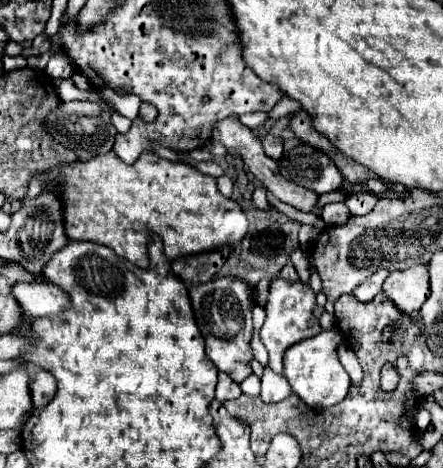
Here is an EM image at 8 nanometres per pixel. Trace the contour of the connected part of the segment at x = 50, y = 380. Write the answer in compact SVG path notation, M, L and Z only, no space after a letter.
M40 371L34 379L32 379L32 401L34 407L46 407L50 403L50 399L54 399L56 395L56 379L52 373L48 371Z

